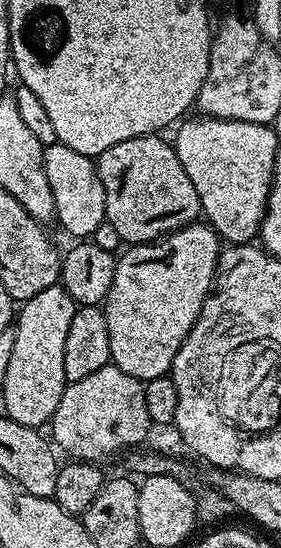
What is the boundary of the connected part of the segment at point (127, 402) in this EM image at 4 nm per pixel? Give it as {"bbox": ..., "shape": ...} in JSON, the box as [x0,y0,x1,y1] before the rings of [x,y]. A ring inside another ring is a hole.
{"bbox":[48,362,152,462],"shape":[[[113,362],[105,364],[100,370],[88,374],[88,378],[80,378],[80,382],[67,383],[64,394],[56,406],[56,414],[48,425],[49,435],[59,449],[67,452],[67,457],[78,462],[103,462],[109,456],[137,449],[146,440],[146,435],[152,431],[148,418],[148,405],[144,403],[143,381],[132,378],[132,374],[124,374]]]}

